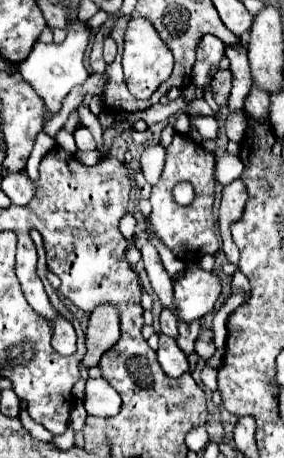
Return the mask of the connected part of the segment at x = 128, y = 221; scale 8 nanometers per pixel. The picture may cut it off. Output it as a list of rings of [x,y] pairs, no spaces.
[[[127,213],[123,219],[121,219],[121,223],[119,223],[119,229],[121,229],[121,233],[129,239],[131,235],[133,235],[133,231],[135,231],[135,225],[137,225],[137,219],[135,219],[135,215],[133,213]]]

